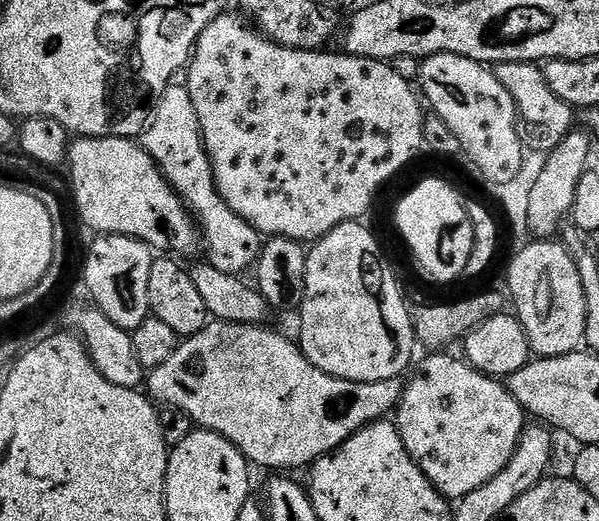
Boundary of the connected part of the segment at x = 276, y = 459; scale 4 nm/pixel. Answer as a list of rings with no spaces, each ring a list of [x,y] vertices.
[[[224,320],[207,323],[200,332],[180,343],[173,358],[150,369],[145,380],[150,399],[181,410],[192,425],[224,436],[252,465],[275,468],[271,470],[306,469],[322,461],[365,426],[388,419],[399,407],[405,387],[402,379],[353,382],[330,376],[305,358],[302,348],[292,337],[290,340],[267,327]]]

